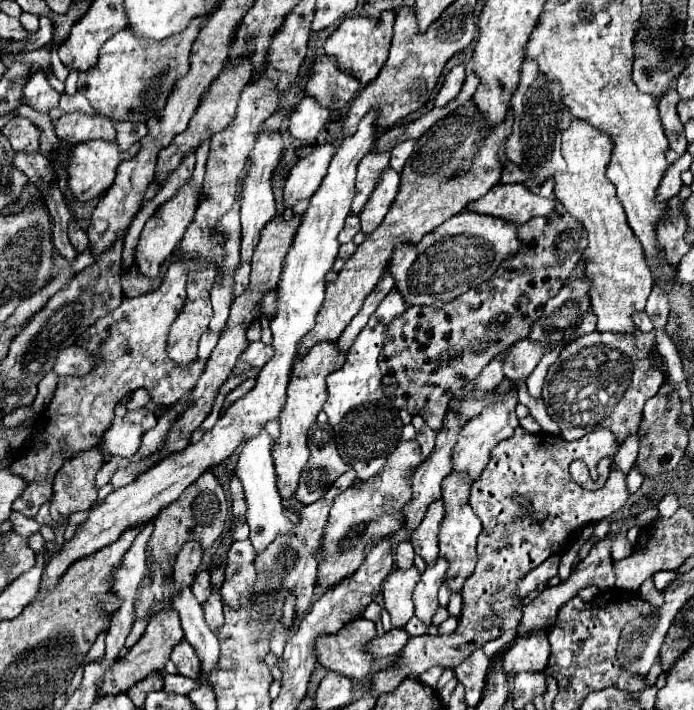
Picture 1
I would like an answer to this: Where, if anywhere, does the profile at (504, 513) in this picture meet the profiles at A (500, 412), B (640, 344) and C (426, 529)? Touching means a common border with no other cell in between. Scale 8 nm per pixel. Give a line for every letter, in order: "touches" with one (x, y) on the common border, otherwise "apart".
A: touches (490, 452)
B: touches (589, 431)
C: apart

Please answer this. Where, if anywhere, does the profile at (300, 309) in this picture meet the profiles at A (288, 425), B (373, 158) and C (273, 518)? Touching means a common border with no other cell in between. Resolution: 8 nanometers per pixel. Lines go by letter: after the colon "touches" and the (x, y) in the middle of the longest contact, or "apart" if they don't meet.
A: touches (287, 386)
B: touches (355, 178)
C: touches (251, 436)

